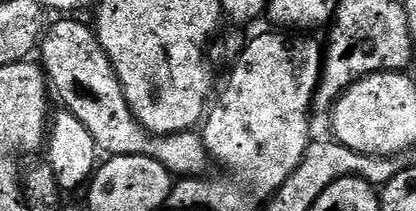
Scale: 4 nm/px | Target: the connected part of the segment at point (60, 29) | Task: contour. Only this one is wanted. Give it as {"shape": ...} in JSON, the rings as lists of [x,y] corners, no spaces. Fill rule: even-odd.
{"shape":[[[64,16],[61,22],[56,22],[52,27],[49,25],[43,31],[42,41],[38,46],[39,65],[42,67],[45,75],[50,79],[51,89],[61,98],[63,109],[68,110],[74,116],[78,116],[78,120],[82,120],[82,124],[86,128],[86,132],[90,132],[90,136],[94,136],[97,147],[101,151],[105,150],[105,155],[115,156],[146,156],[158,160],[167,168],[168,173],[173,176],[200,176],[205,173],[204,170],[210,166],[210,155],[208,149],[204,147],[203,137],[196,132],[185,132],[182,134],[162,134],[154,135],[142,125],[140,121],[132,114],[130,104],[124,95],[122,84],[118,80],[118,76],[114,72],[114,68],[110,64],[110,60],[106,56],[106,52],[102,48],[102,44],[96,39],[96,31],[91,25],[88,26],[84,22],[75,22],[75,17]]]}

